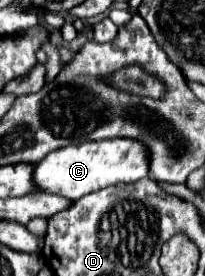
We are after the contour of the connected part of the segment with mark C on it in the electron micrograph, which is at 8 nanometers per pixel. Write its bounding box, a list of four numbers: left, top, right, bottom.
[34,137,150,201]

